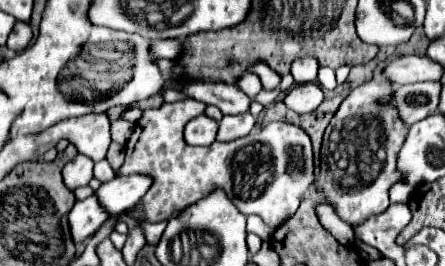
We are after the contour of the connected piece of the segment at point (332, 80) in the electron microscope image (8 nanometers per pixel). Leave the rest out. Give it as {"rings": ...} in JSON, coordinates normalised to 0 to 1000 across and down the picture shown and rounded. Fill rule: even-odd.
{"rings":[[[719,252],[715,259],[715,312],[724,320],[724,327],[733,327],[733,335],[755,335],[755,289],[751,289],[751,259],[742,259],[742,252]]]}

